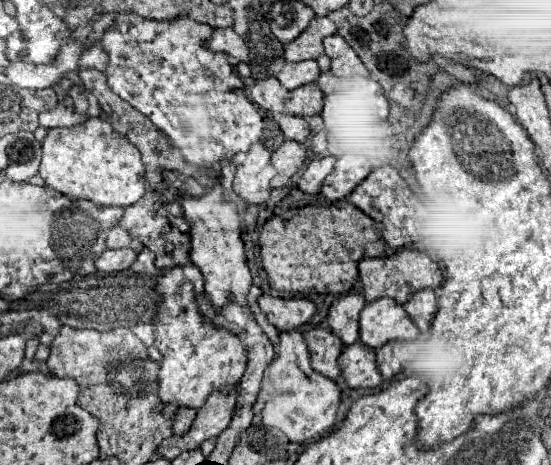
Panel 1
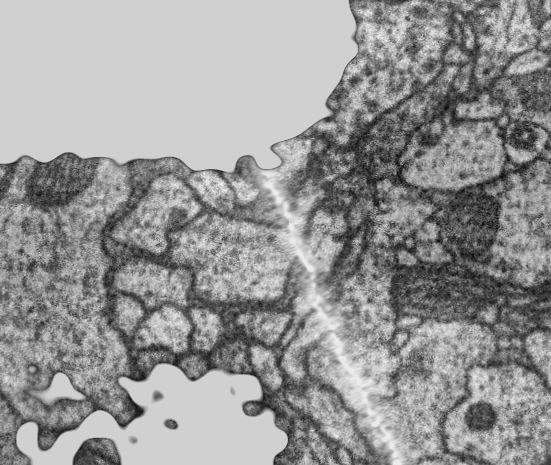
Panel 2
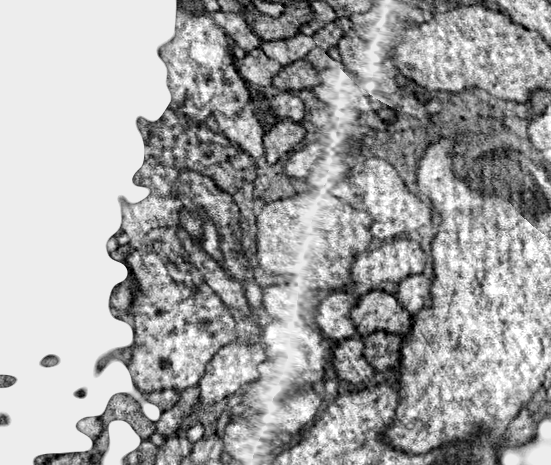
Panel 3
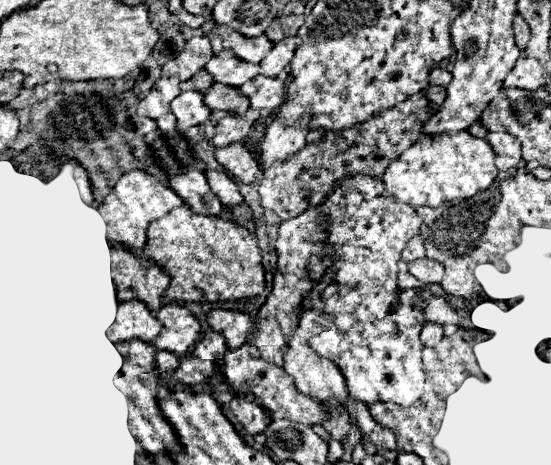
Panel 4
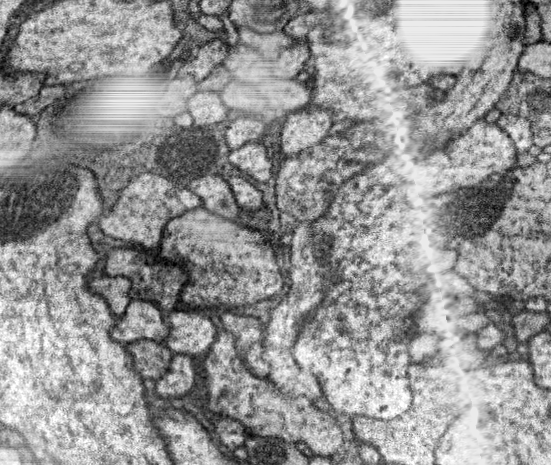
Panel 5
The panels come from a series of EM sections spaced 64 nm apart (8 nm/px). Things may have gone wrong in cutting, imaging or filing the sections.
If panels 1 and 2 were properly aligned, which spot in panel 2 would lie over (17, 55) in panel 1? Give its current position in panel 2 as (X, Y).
(529, 45)

